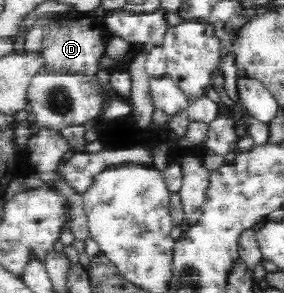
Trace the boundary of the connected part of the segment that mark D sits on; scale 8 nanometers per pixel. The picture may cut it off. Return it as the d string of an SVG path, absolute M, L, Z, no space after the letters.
M78 17L71 21L49 22L43 26L41 51L44 64L59 72L95 76L100 69L100 57L105 54L103 41L107 35L103 21Z

